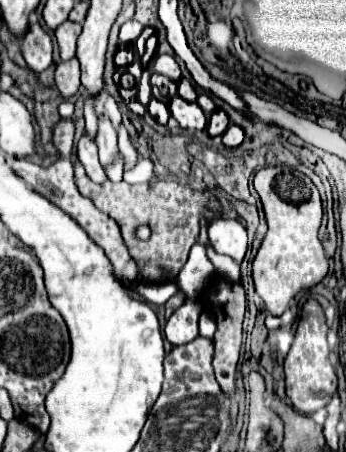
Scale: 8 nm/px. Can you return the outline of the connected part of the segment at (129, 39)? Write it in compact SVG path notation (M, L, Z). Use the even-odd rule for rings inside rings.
M129 21L129 23L125 23L125 25L121 27L119 39L121 39L123 43L135 43L135 39L141 35L139 29L143 29L143 27L139 27L135 21Z

